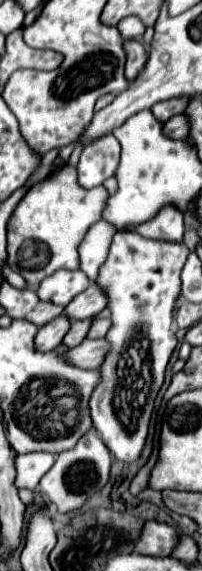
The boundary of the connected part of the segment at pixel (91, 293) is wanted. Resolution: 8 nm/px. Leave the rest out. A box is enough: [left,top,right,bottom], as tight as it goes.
[64,284,106,320]

